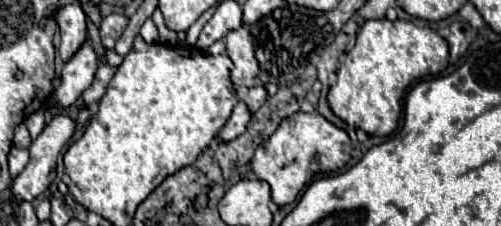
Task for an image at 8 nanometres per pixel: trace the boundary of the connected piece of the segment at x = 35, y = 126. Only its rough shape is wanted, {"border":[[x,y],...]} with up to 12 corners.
{"border":[[34,111],[26,119],[30,137],[36,139],[44,129],[44,111]]}

